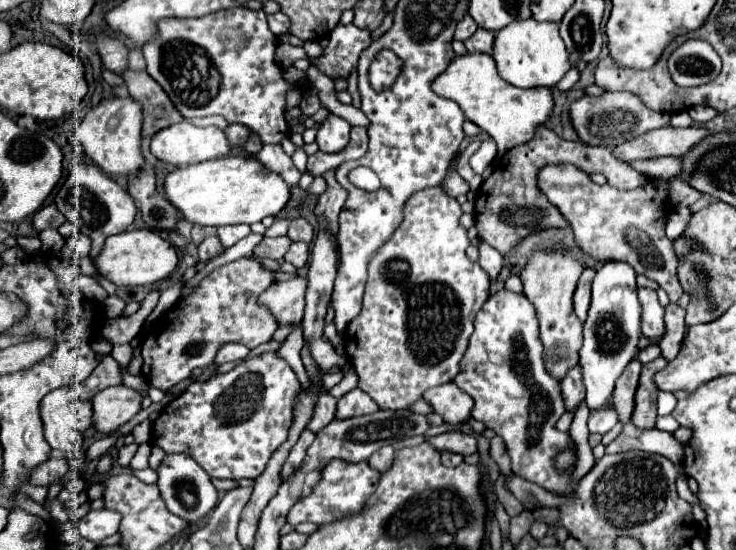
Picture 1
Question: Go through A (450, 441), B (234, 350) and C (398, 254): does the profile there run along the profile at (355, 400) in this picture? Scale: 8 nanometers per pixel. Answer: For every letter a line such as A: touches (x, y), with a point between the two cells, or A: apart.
A: apart
B: apart
C: touches (369, 396)

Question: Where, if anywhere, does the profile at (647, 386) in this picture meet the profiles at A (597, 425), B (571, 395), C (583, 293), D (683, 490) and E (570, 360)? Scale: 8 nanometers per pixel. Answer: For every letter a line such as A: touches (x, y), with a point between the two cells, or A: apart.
A: apart
B: apart
C: apart
D: apart
E: apart

